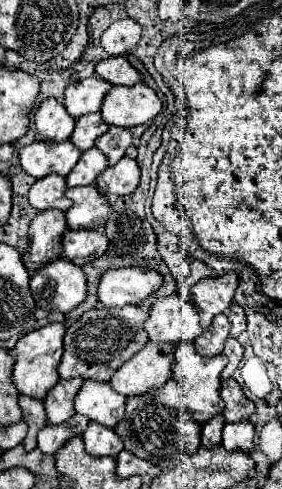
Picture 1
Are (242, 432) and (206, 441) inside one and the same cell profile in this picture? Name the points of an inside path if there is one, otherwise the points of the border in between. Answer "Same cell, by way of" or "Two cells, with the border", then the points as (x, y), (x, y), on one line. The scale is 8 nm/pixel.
Two cells, with the border (220, 446), (220, 444), (222, 443), (223, 427), (226, 425), (226, 423)

